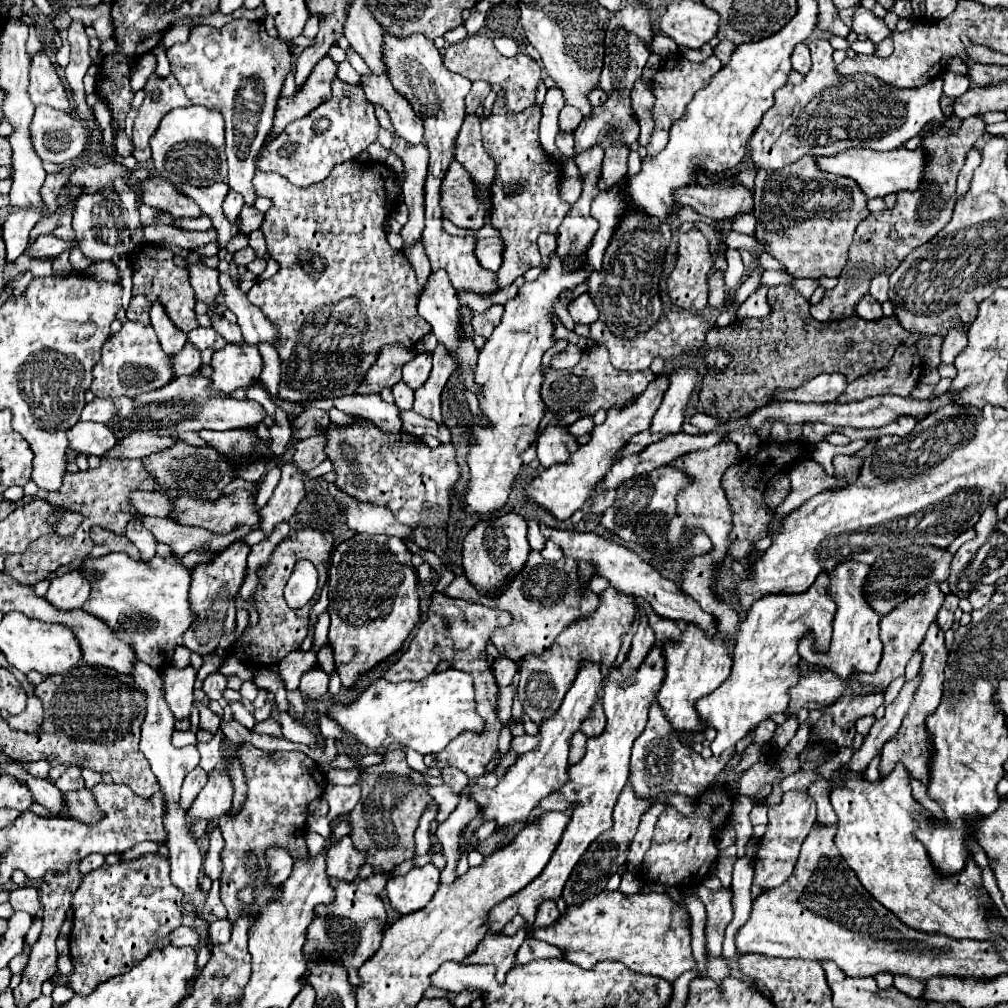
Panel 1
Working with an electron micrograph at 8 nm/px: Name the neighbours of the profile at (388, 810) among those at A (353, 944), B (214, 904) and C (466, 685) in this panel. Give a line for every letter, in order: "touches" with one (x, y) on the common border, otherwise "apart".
A: touches (382, 872)
B: apart
C: touches (393, 746)

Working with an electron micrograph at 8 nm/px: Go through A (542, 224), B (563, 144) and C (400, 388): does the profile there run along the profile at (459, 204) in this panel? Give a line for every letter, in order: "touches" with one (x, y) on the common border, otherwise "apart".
A: touches (490, 210)
B: apart
C: apart

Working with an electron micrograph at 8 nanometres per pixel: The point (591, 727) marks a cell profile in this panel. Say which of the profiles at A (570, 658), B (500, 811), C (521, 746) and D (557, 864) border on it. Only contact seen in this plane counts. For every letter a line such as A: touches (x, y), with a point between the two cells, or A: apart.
A: apart
B: touches (589, 711)
C: apart
D: touches (605, 717)

